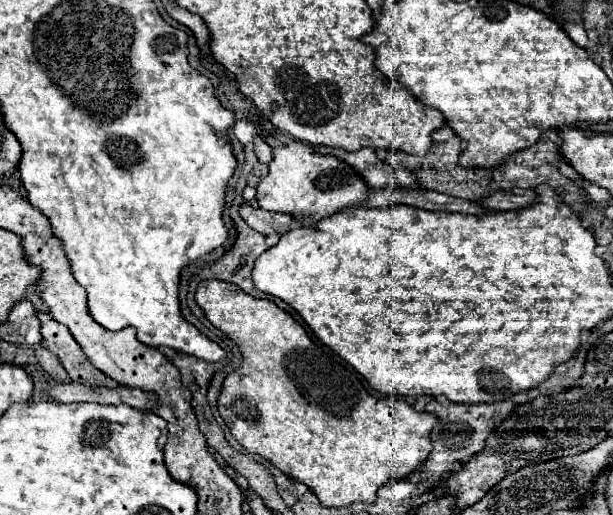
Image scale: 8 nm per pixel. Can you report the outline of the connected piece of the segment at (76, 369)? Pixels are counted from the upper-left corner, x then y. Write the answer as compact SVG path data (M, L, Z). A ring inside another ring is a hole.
M37 312L37 318L41 322L43 348L53 352L61 360L63 368L67 370L67 374L73 382L79 382L85 386L99 384L105 388L117 386L115 380L105 376L101 370L97 370L89 362L89 358L83 354L83 350L77 346L77 342L73 342L73 336L69 334L69 330L65 330L65 326L55 322L47 312Z

